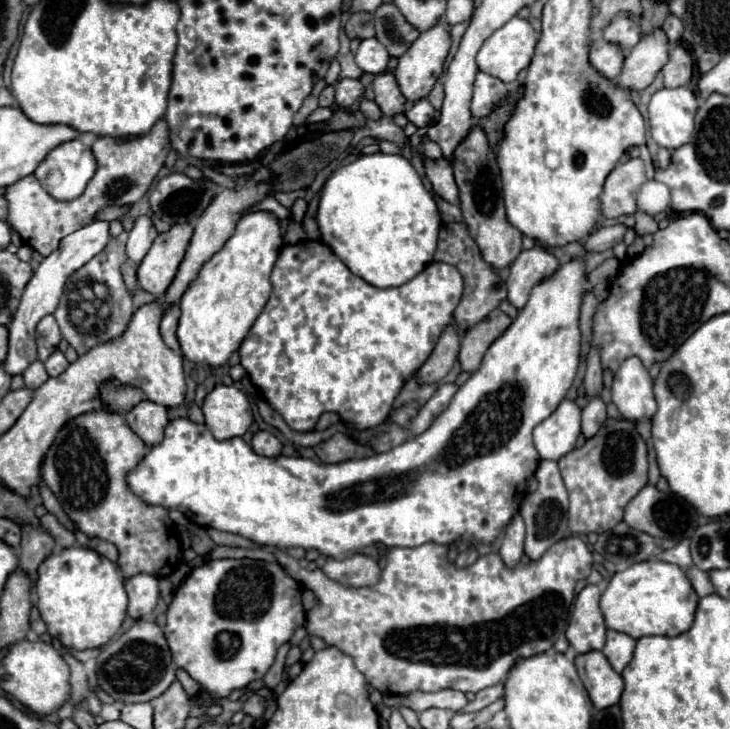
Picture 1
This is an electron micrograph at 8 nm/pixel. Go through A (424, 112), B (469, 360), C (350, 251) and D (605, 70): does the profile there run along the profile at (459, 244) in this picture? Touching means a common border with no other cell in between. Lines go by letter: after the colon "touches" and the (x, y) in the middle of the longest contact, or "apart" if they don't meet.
A: apart
B: touches (478, 322)
C: touches (437, 241)
D: apart

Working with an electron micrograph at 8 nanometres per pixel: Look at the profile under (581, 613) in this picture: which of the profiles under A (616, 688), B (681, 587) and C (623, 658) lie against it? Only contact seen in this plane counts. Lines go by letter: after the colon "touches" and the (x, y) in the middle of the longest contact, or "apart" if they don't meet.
A: touches (590, 650)
B: touches (601, 611)
C: touches (605, 639)

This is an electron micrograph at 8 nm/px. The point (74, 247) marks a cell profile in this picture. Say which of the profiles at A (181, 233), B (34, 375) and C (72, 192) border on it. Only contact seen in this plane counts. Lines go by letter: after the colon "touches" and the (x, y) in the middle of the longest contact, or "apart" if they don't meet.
A: apart
B: touches (29, 365)
C: apart

